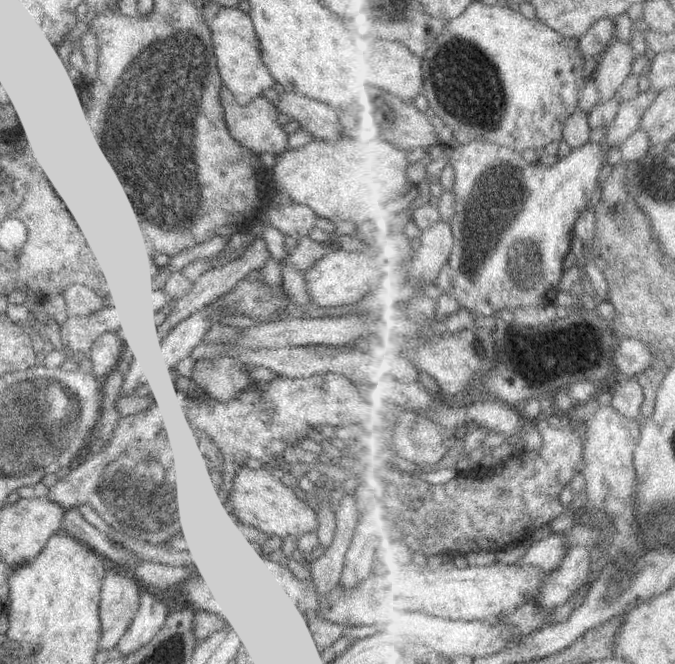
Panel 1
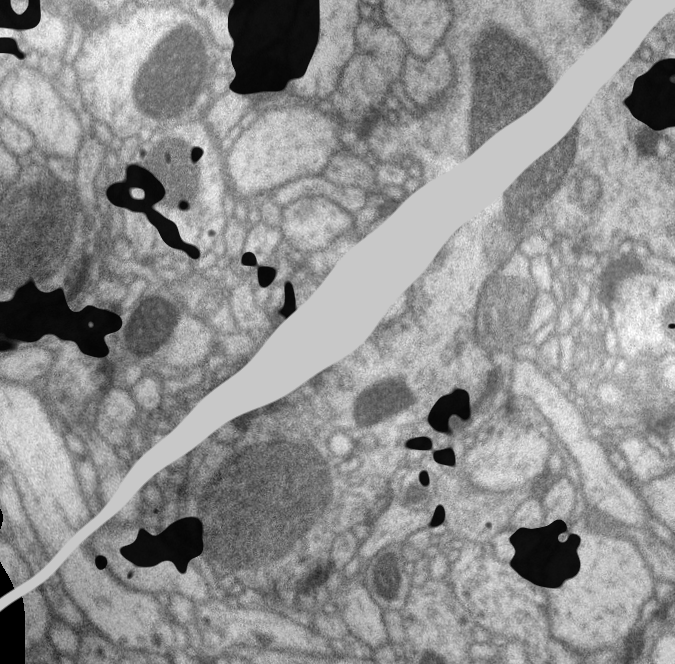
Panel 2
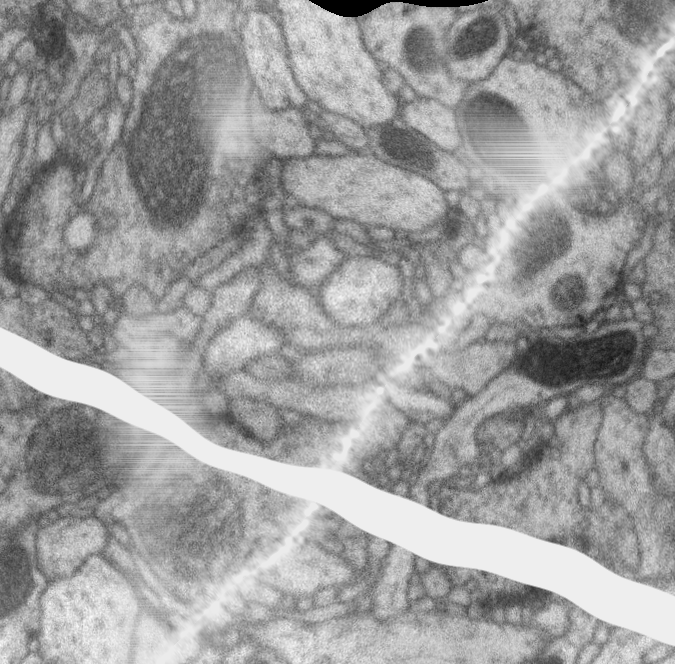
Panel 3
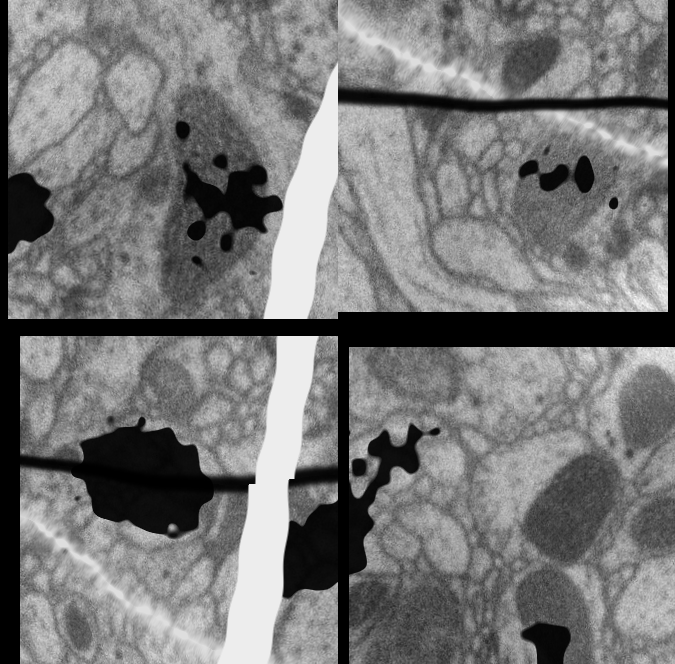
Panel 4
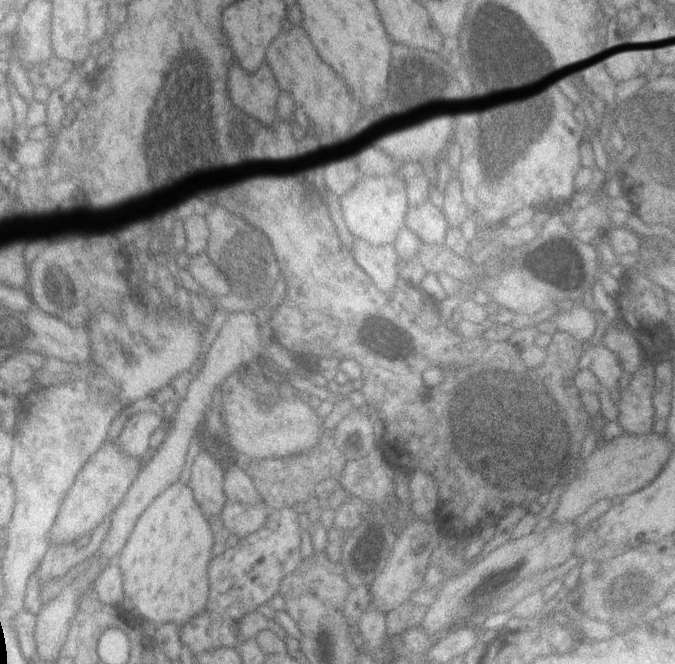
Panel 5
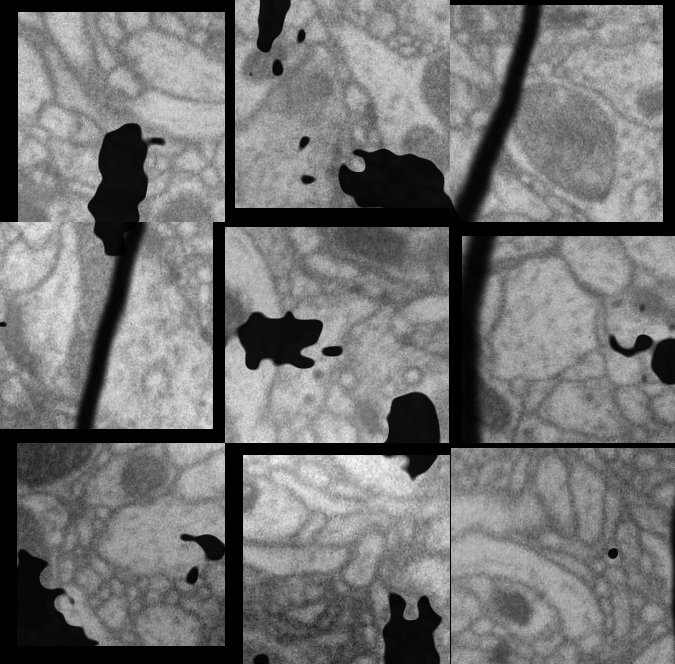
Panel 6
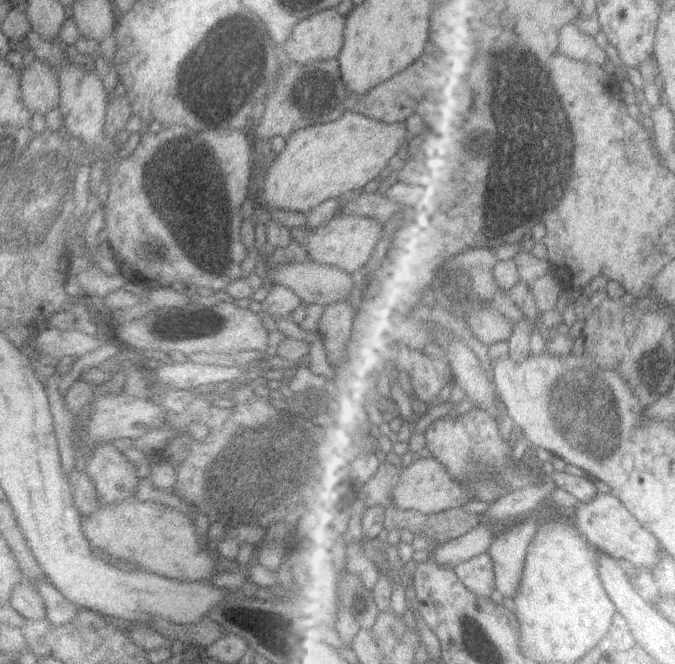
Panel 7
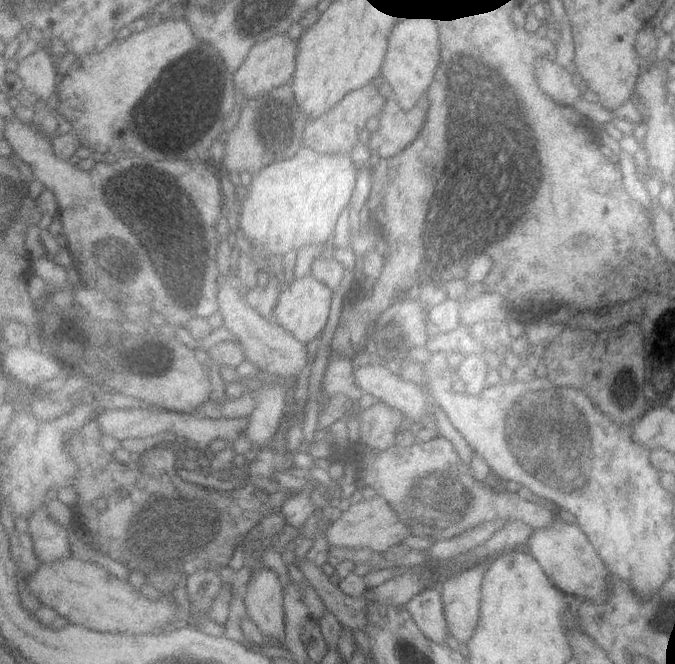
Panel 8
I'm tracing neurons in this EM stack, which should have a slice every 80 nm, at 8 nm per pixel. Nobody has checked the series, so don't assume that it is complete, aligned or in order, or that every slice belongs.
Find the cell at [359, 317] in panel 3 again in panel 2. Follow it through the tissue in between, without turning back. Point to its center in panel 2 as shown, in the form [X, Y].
[311, 223]

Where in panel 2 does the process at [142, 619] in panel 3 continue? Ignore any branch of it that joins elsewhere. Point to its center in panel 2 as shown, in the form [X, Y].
[559, 498]

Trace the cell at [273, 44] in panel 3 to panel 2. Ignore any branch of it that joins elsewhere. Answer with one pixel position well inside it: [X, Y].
[422, 20]

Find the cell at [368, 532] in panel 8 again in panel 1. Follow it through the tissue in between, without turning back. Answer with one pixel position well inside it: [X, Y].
[261, 500]

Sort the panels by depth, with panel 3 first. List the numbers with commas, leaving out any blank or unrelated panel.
3, 1, 6, 8, 7, 4, 5, 2

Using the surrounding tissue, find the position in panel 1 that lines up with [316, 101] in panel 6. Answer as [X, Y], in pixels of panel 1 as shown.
[618, 229]

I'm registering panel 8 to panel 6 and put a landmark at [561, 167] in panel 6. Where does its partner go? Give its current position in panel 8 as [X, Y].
[548, 469]

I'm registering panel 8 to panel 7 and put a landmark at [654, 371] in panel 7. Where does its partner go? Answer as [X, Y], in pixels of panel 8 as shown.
[619, 397]

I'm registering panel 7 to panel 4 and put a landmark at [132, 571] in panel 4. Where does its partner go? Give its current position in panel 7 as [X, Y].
[407, 529]

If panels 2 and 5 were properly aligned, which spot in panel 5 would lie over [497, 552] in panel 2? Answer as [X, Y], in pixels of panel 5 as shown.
[262, 519]

